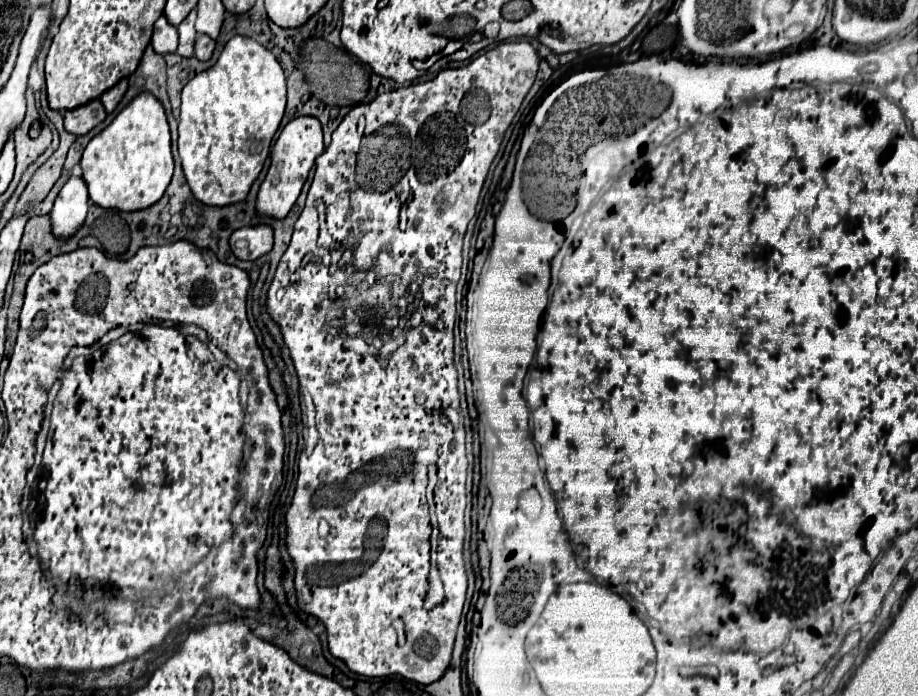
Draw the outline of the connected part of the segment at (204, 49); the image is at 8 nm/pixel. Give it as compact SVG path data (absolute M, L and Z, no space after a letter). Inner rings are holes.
M200 36L196 38L196 46L194 46L194 56L198 60L208 60L214 52L214 40L210 36Z

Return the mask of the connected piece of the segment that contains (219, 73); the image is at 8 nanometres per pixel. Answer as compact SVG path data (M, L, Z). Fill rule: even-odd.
M248 36L226 42L220 58L182 90L178 154L196 200L208 206L242 202L258 178L286 108L286 78L276 56Z

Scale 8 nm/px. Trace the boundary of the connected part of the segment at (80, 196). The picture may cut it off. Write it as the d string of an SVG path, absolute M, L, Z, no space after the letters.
M70 176L68 182L62 186L50 212L54 234L58 238L72 236L84 224L86 212L88 212L86 182L82 180L82 176Z

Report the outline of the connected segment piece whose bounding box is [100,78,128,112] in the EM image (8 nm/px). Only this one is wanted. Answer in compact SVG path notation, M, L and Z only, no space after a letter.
M122 78L116 86L112 86L110 90L106 90L106 92L100 96L100 102L104 104L106 112L112 112L112 110L118 106L118 102L120 102L120 98L124 96L126 88L128 88L128 80Z

